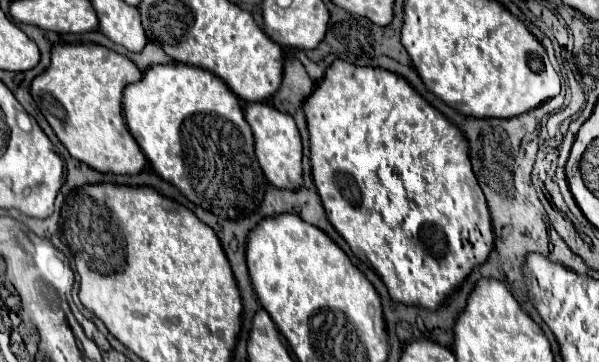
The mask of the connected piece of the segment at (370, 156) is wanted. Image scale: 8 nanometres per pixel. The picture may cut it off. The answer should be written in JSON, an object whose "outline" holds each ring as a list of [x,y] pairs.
{"outline":[[[336,60],[326,70],[326,76],[322,78],[322,82],[314,88],[314,92],[304,102],[304,116],[306,116],[308,132],[310,132],[312,178],[320,194],[320,200],[324,204],[328,222],[348,242],[350,250],[382,278],[392,300],[396,298],[446,298],[454,288],[462,284],[462,280],[474,270],[474,266],[480,266],[486,262],[492,250],[492,244],[494,244],[494,232],[492,232],[490,212],[488,212],[484,194],[478,186],[478,180],[470,164],[468,142],[462,136],[462,132],[444,114],[432,108],[402,76],[390,70],[384,70],[384,68],[372,68],[372,66],[362,68],[362,66],[348,64],[344,60]]]}

